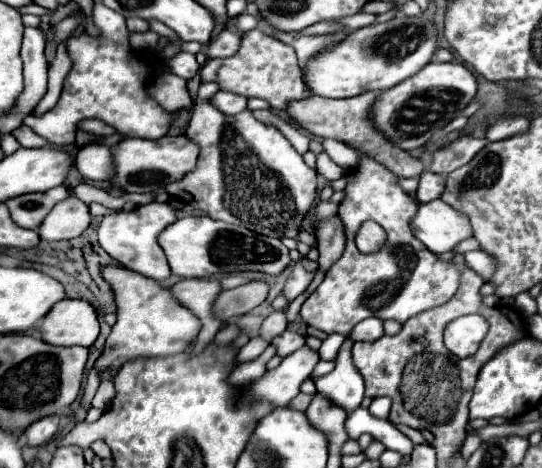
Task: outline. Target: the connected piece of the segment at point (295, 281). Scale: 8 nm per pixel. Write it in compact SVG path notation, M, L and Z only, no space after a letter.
M296 262L294 272L290 274L290 278L288 278L286 286L284 286L284 296L290 298L290 300L294 300L298 294L304 292L304 288L306 288L310 282L312 282L312 274L308 274L308 272L302 268L302 264Z

